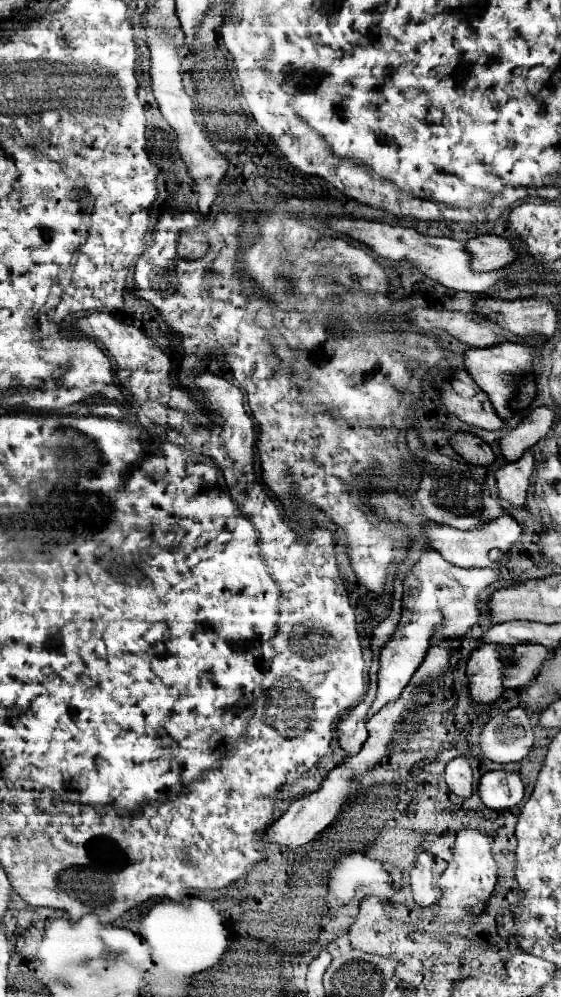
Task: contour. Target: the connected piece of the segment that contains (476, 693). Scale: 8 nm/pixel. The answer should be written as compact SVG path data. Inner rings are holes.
M483 644L471 652L471 658L467 660L467 680L469 680L469 696L477 704L491 704L495 702L501 692L501 672L503 662L499 658L499 650L495 644Z

